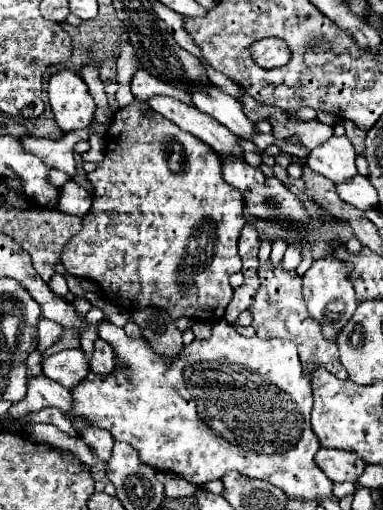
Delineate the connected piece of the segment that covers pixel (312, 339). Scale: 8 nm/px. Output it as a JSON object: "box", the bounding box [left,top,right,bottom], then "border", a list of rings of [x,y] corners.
{"box":[252,263,346,379],"border":[[[264,263],[258,268],[260,286],[252,303],[252,327],[260,339],[290,339],[298,347],[298,357],[302,361],[302,373],[310,379],[310,375],[324,367],[336,377],[346,377],[344,367],[338,361],[336,343],[322,335],[320,323],[308,313],[306,301],[302,297],[302,279],[296,269],[284,269],[282,263]]]}

